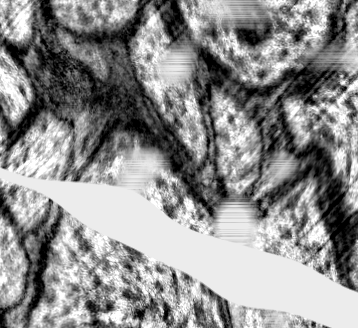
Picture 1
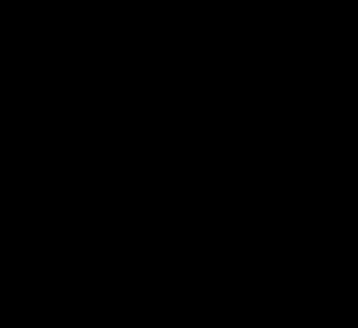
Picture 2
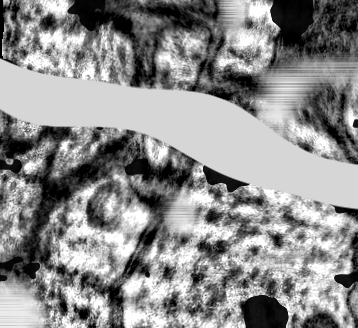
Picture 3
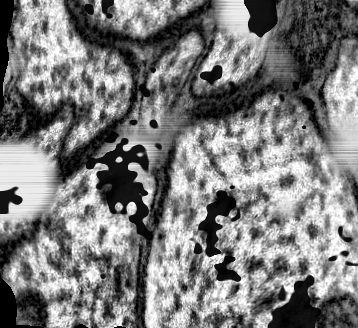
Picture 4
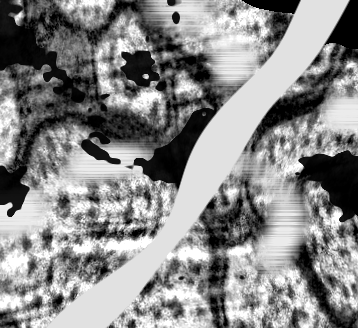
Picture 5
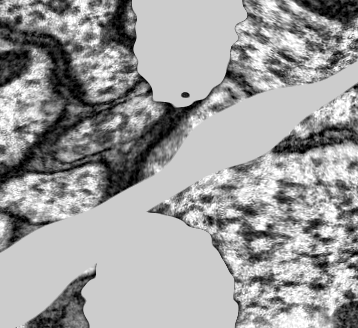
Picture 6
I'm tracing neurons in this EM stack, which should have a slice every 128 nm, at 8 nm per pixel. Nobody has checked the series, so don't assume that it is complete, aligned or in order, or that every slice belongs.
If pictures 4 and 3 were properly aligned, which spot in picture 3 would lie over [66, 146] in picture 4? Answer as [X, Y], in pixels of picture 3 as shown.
[56, 156]

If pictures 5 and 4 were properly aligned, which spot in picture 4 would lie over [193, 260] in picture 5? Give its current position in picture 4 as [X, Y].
[173, 185]

